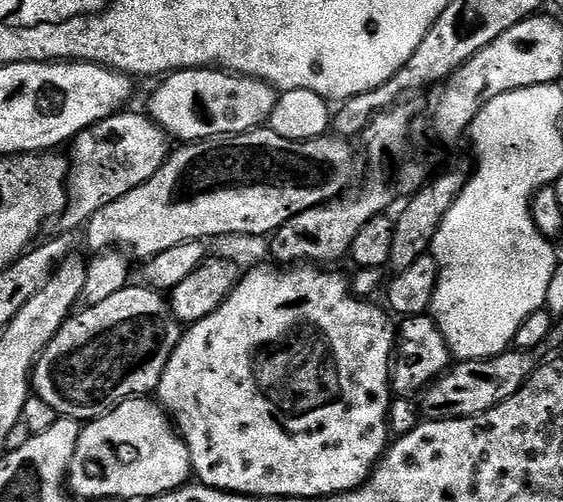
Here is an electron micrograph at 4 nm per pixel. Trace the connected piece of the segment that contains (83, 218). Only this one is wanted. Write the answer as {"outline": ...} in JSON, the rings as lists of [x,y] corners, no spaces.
{"outline":[[[121,110],[115,112],[110,118],[82,130],[76,135],[74,143],[71,145],[72,156],[70,155],[70,171],[68,174],[68,207],[64,213],[58,217],[59,231],[64,234],[75,233],[75,228],[83,229],[87,225],[88,219],[102,206],[110,206],[118,198],[130,194],[138,186],[142,186],[166,163],[170,155],[170,137],[167,132],[152,121],[152,117],[140,112],[128,112]]]}

